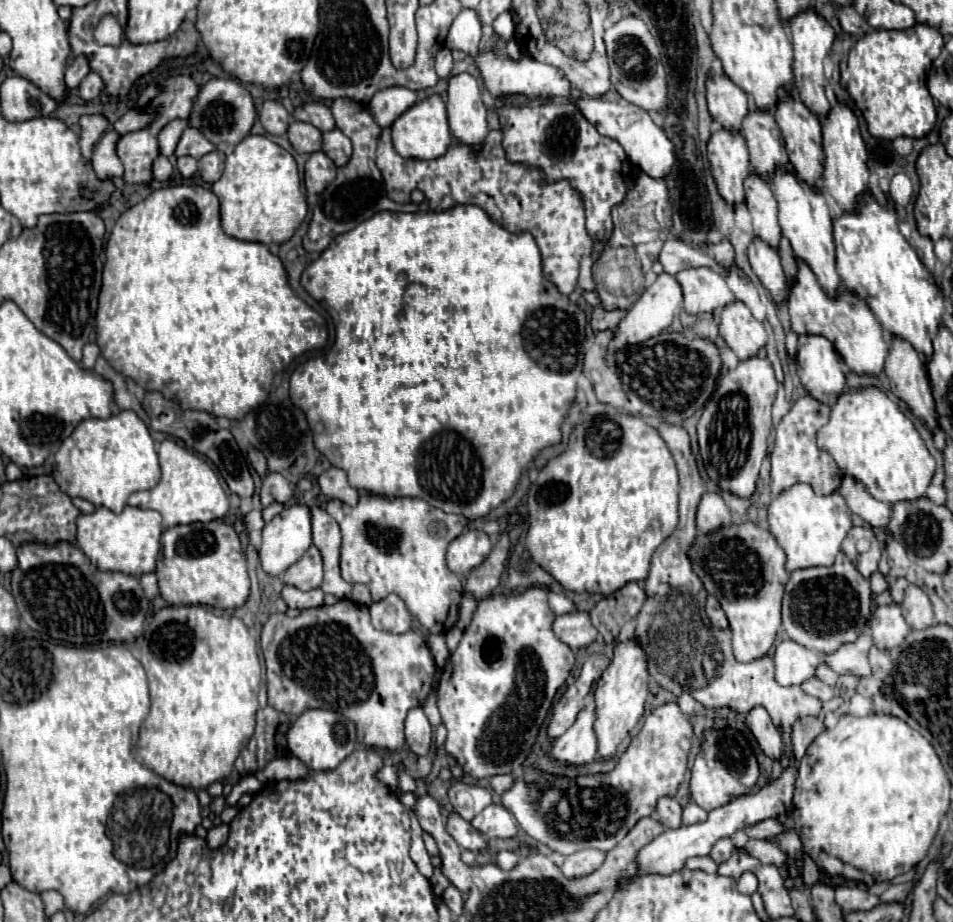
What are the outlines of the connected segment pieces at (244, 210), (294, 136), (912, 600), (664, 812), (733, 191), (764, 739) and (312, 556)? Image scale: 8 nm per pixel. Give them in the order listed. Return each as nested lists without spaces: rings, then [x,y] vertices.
[[[248,136],[226,158],[222,178],[214,182],[214,194],[220,200],[222,228],[228,236],[260,242],[282,244],[290,240],[306,218],[306,196],[302,194],[296,160],[282,146],[266,136]]]
[[[294,120],[288,126],[288,140],[290,140],[292,148],[298,154],[310,154],[310,152],[320,150],[320,146],[322,146],[322,132],[318,128],[314,128],[312,124]]]
[[[914,584],[908,586],[900,608],[912,630],[924,630],[934,624],[934,612],[932,612],[930,598],[926,596],[926,592],[922,588],[918,588]]]
[[[660,798],[656,812],[658,812],[658,820],[666,828],[678,828],[682,824],[682,806],[674,798]]]
[[[724,128],[712,132],[708,140],[708,160],[720,196],[730,204],[742,204],[744,180],[752,174],[746,140],[742,134],[732,134]]]
[[[762,706],[752,708],[746,718],[744,724],[748,726],[748,730],[752,732],[752,736],[756,738],[756,742],[760,744],[760,750],[768,756],[768,758],[780,758],[782,754],[782,742],[780,742],[780,732],[776,730],[776,726],[772,724],[768,712]]]
[[[310,546],[304,558],[284,572],[284,584],[296,586],[300,590],[312,590],[322,584],[322,556],[316,546]]]

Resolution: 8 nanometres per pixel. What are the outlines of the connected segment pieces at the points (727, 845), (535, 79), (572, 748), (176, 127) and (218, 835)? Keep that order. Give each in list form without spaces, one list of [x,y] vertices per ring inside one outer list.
[[[722,838],[722,840],[718,840],[718,842],[714,844],[714,848],[712,848],[712,852],[710,852],[710,858],[712,858],[714,862],[722,864],[724,860],[728,860],[728,858],[732,856],[732,852],[734,852],[732,840],[730,840],[730,838]]]
[[[486,52],[486,54],[474,54],[476,56],[476,64],[482,72],[482,78],[486,82],[486,88],[494,94],[494,96],[502,96],[502,94],[526,94],[528,98],[536,98],[536,96],[570,96],[570,84],[568,80],[554,70],[548,64],[536,62],[530,56],[524,56],[514,62],[510,58],[498,58],[494,52]]]
[[[586,708],[578,714],[576,722],[554,740],[550,758],[558,762],[566,762],[566,766],[584,766],[598,758],[596,752],[596,736],[592,730],[594,710]]]
[[[172,120],[168,122],[160,136],[158,136],[158,144],[160,144],[160,154],[164,156],[172,156],[176,150],[176,144],[180,140],[180,134],[184,132],[184,128],[188,126],[188,120]]]
[[[220,824],[220,826],[216,826],[216,828],[212,828],[212,830],[208,832],[208,836],[206,836],[206,844],[208,844],[210,848],[216,850],[216,848],[224,846],[226,838],[228,838],[228,826],[226,826],[226,824]]]

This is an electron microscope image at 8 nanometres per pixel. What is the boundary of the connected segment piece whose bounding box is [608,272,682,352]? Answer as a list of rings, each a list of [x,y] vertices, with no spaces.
[[[666,272],[660,274],[656,278],[656,282],[646,288],[646,292],[640,296],[640,300],[636,300],[628,308],[626,316],[620,320],[620,324],[614,330],[614,338],[608,344],[608,350],[616,352],[616,350],[620,350],[624,346],[646,342],[648,338],[654,338],[656,334],[668,330],[670,324],[672,324],[672,320],[674,320],[674,312],[680,308],[680,304],[682,304],[682,288],[680,288],[680,284],[676,282],[674,276],[670,276]]]

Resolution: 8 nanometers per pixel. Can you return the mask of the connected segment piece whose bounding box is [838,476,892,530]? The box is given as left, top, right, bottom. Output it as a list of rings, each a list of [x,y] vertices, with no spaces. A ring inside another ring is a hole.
[[[846,476],[844,482],[840,484],[838,492],[846,498],[846,504],[850,506],[850,510],[854,514],[858,514],[864,522],[868,522],[872,528],[888,530],[890,512],[892,512],[890,506],[880,500],[874,500],[860,482]]]

